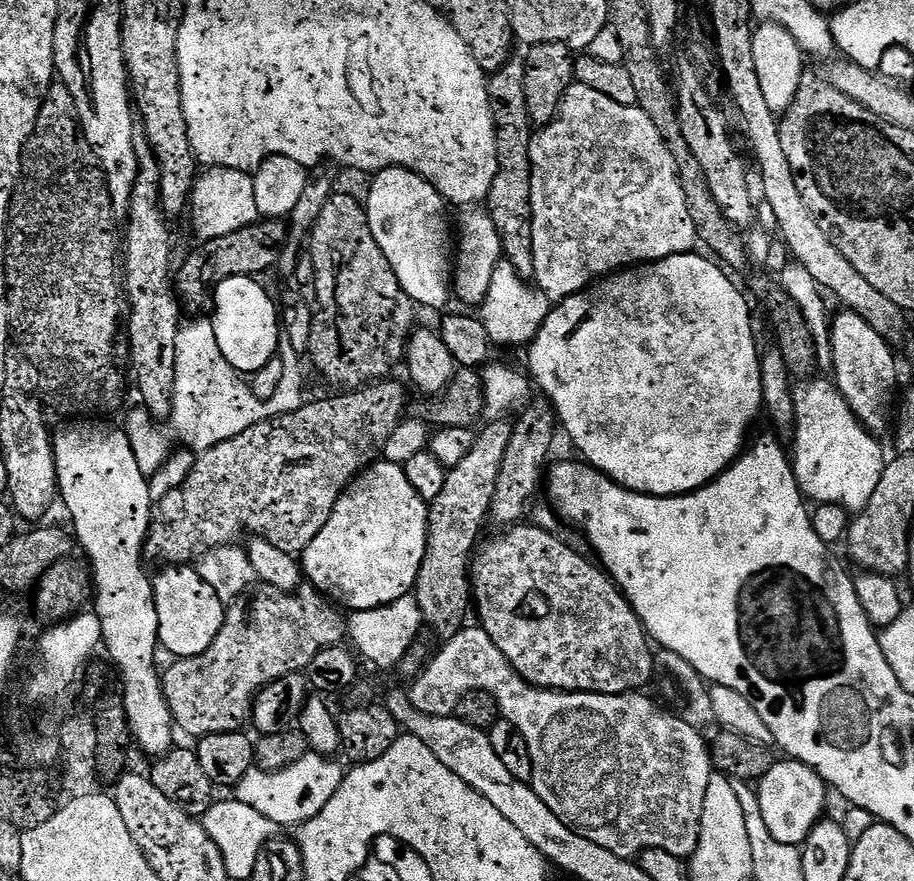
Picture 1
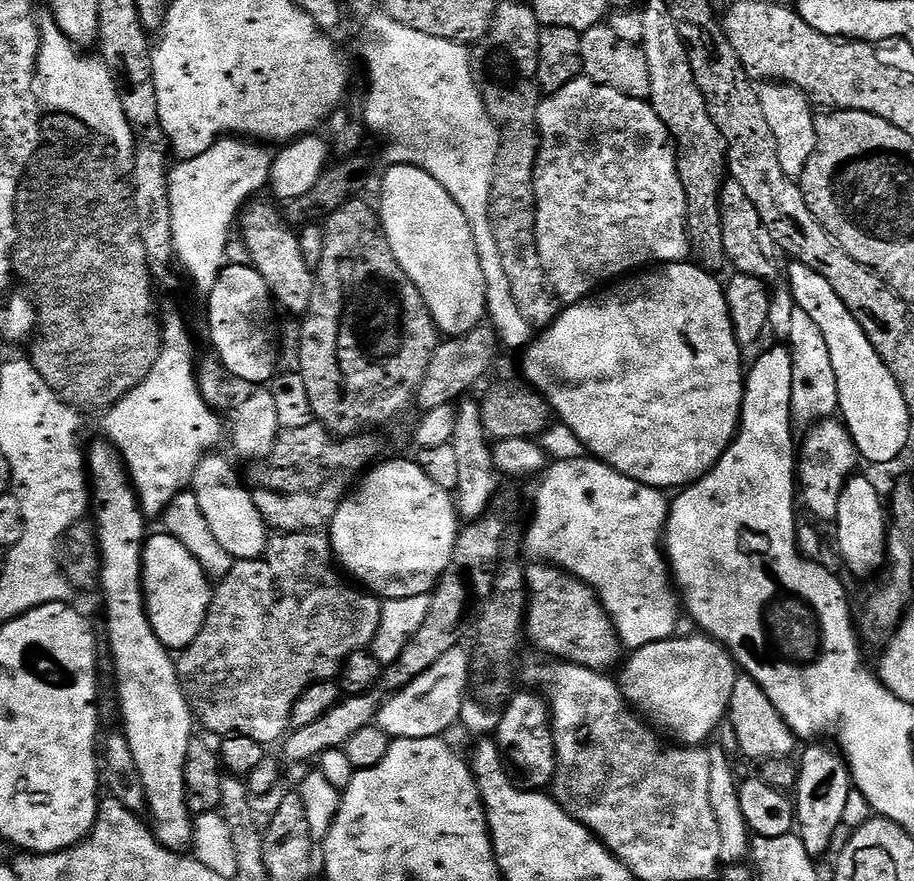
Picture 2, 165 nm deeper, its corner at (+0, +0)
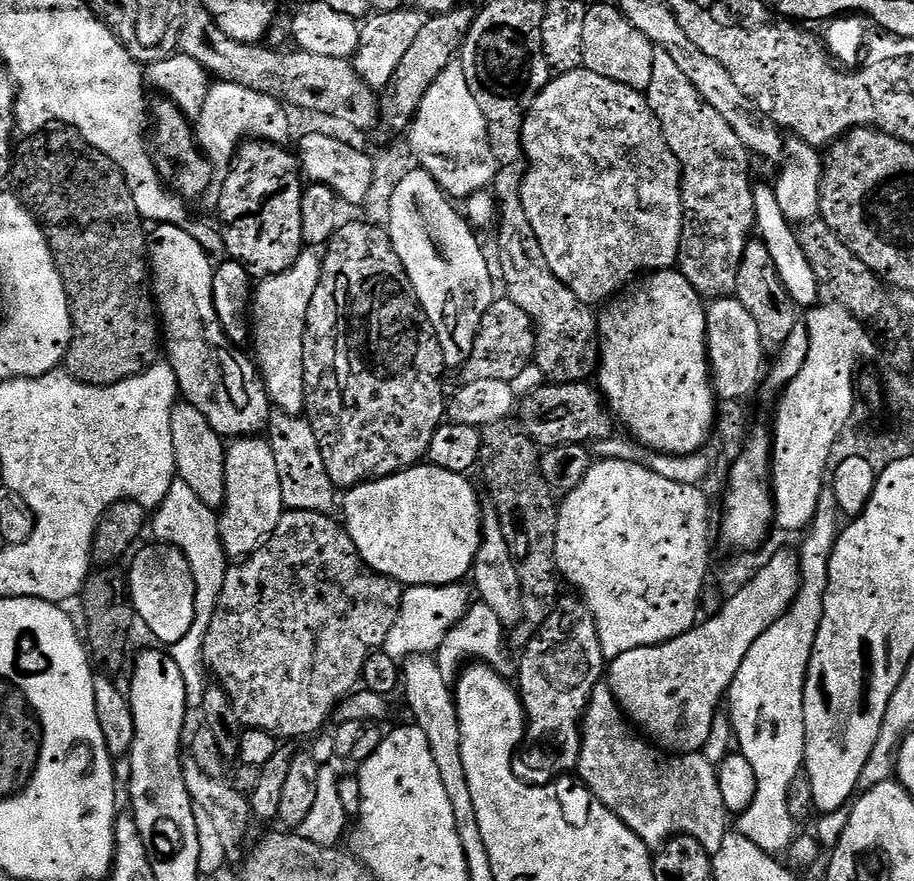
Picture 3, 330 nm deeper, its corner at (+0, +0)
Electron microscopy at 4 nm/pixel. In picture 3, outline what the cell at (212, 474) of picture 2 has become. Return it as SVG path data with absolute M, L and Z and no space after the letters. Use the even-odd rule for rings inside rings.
M187 402L177 403L176 409L172 411L170 430L174 434L176 471L179 479L185 480L198 493L198 498L206 502L206 506L223 509L226 494L225 441L216 433L214 426L206 422L202 410Z

